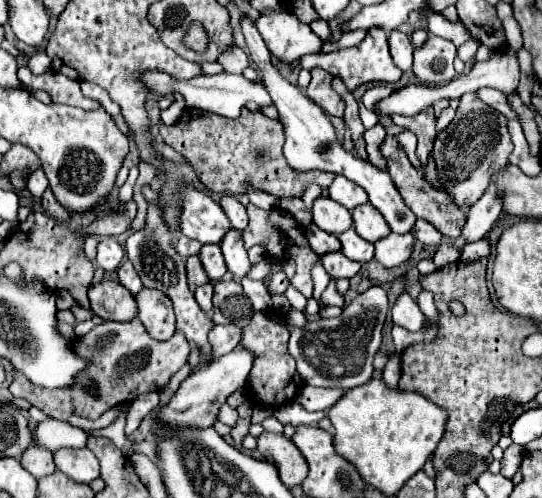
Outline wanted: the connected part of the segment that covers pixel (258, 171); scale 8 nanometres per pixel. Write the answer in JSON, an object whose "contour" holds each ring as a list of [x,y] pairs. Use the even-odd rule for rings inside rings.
{"contour":[[[186,108],[180,116],[180,120],[172,126],[160,124],[160,136],[164,138],[164,142],[168,146],[172,146],[176,152],[180,152],[184,156],[186,162],[192,164],[192,168],[198,174],[198,180],[206,186],[206,190],[210,192],[218,192],[218,194],[246,194],[246,182],[252,184],[254,190],[272,194],[276,198],[302,198],[306,186],[310,182],[318,184],[320,188],[328,188],[334,180],[332,174],[328,172],[306,172],[306,174],[294,174],[282,154],[282,146],[284,146],[284,130],[282,124],[278,120],[270,120],[266,118],[262,112],[250,112],[248,108],[242,108],[242,114],[234,120],[230,118],[222,118],[210,112],[200,112],[194,108]]]}

